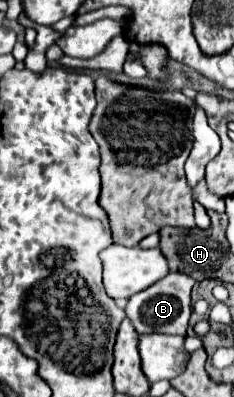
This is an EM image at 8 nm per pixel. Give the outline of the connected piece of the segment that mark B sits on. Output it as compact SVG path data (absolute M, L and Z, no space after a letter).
M170 272L150 288L134 294L128 300L126 316L130 318L132 326L138 334L186 334L188 318L192 314L190 306L190 292L192 292L194 280L182 272Z

